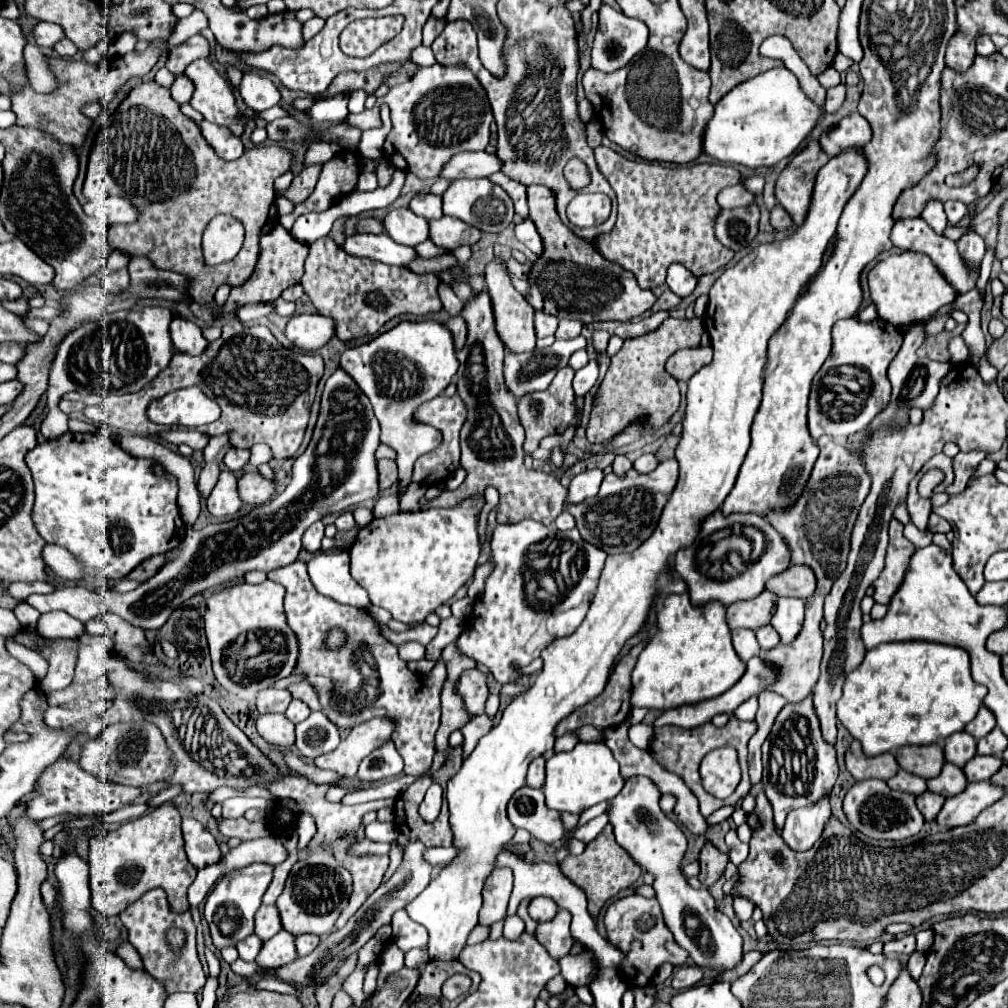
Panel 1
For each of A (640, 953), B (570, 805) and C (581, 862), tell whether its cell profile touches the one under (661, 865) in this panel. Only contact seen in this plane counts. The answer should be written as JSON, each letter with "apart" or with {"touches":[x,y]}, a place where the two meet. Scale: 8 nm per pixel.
{"A":{"touches":[669,929]},"B":{"touches":[617,793]},"C":{"touches":[625,849]}}

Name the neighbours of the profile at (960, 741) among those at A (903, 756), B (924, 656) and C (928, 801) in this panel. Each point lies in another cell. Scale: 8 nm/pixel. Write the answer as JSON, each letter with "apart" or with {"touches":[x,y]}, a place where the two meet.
{"A":{"touches":[943,752]},"B":{"touches":[952,733]},"C":"apart"}

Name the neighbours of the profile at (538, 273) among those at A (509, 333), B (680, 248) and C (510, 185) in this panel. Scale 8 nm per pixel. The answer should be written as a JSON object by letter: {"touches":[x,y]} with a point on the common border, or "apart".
{"A":{"touches":[529,304]},"B":{"touches":[620,265]},"C":{"touches":[527,200]}}

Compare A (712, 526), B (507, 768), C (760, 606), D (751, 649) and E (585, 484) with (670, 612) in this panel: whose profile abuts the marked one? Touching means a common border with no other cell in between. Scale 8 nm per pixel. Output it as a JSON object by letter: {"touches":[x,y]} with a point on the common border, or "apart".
{"A":{"touches":[705,603]},"B":{"touches":[677,593]},"C":{"touches":[725,619]},"D":{"touches":[734,648]},"E":"apart"}

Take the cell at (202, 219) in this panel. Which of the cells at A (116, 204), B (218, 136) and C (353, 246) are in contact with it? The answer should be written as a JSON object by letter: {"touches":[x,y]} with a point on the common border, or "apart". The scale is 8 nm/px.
{"A":{"touches":[133,208]},"B":{"touches":[214,149]},"C":"apart"}

